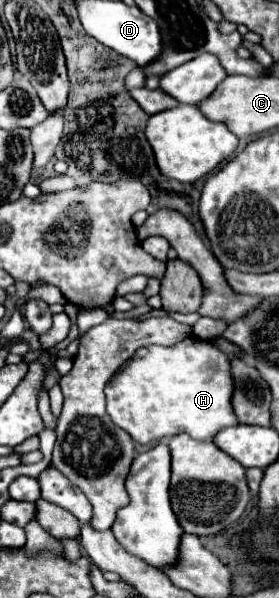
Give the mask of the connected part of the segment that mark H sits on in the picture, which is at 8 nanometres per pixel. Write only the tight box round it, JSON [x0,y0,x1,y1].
[105,336,239,444]

